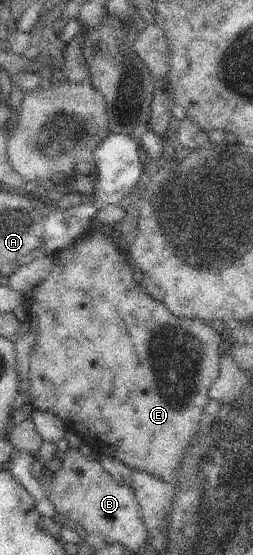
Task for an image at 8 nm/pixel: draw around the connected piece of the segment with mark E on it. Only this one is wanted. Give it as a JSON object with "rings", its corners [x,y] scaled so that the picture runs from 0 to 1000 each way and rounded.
{"rings":[[[415,416],[356,418],[289,443],[245,450],[225,459],[225,467],[225,476],[202,497],[115,530],[119,541],[99,550],[111,551],[130,573],[154,573],[150,611],[126,629],[126,654],[115,676],[126,690],[126,699],[115,705],[123,726],[138,737],[206,742],[213,748],[241,751],[265,768],[308,773],[332,795],[391,805],[415,816],[415,822],[439,820],[439,823],[486,827],[498,840],[518,845],[542,845],[569,852],[613,852],[613,856],[628,856],[628,859],[644,859],[644,863],[660,863],[676,870],[700,870],[700,863],[708,863],[700,845],[715,841],[715,834],[723,834],[723,827],[731,827],[731,820],[739,820],[739,813],[755,805],[763,787],[787,780],[802,748],[830,732],[838,699],[877,676],[881,638],[909,622],[909,614],[893,614],[893,611],[905,611],[901,605],[866,604],[826,586],[830,582],[802,575],[704,571],[652,546],[613,542],[581,528],[581,521],[534,506],[534,499],[526,499],[534,495],[530,472],[514,465],[502,441],[486,440],[462,425],[431,423]]]}

